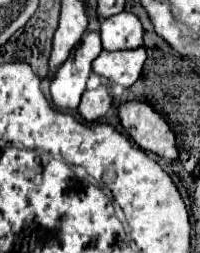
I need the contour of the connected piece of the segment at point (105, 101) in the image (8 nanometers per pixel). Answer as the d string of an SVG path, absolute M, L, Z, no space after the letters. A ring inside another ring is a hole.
M101 85L95 91L85 91L81 97L81 105L77 107L79 115L87 121L87 123L95 123L99 119L105 117L105 113L109 111L109 107L113 105L113 99L107 93L107 87Z

